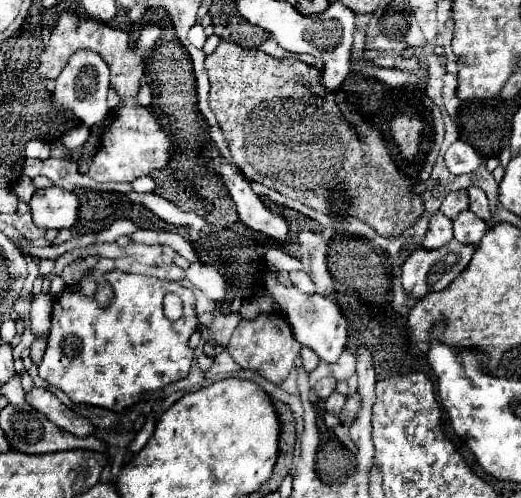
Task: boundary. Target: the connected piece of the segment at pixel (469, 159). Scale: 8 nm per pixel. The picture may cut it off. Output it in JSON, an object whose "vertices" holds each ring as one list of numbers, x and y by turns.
{"vertices":[[457,140,445,154,445,164,451,174,469,174,485,164,485,160,467,144]]}

